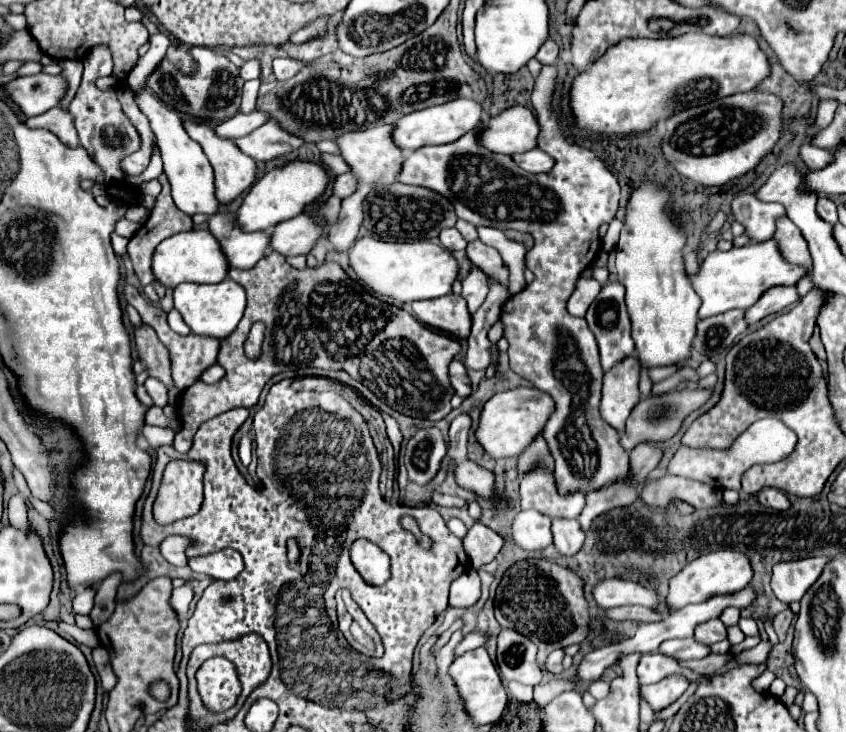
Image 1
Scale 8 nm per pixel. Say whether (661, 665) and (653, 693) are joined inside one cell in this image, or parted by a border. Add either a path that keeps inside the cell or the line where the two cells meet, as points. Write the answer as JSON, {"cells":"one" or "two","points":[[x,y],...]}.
{"cells":"two","points":[[641,687],[648,686],[648,684],[656,684],[656,682],[660,682],[660,680],[663,680],[664,678],[673,675],[683,676],[689,683]]}

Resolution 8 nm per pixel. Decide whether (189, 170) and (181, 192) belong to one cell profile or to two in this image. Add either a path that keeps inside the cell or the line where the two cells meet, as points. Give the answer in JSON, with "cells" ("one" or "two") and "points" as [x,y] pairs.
{"cells":"one","points":[[186,181]]}

